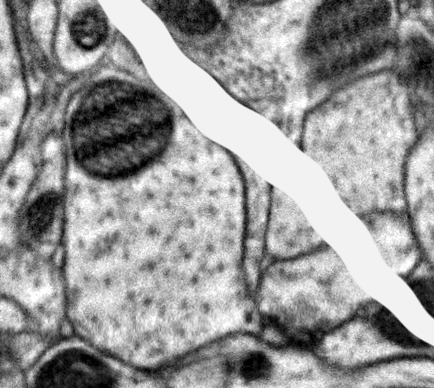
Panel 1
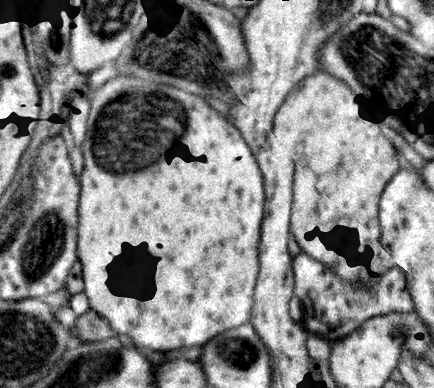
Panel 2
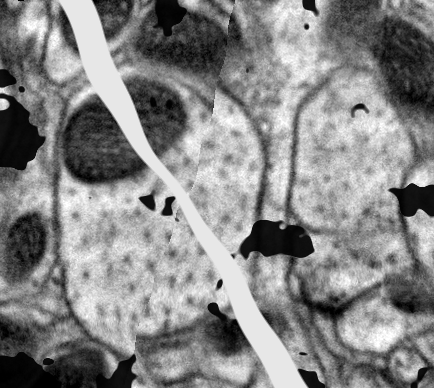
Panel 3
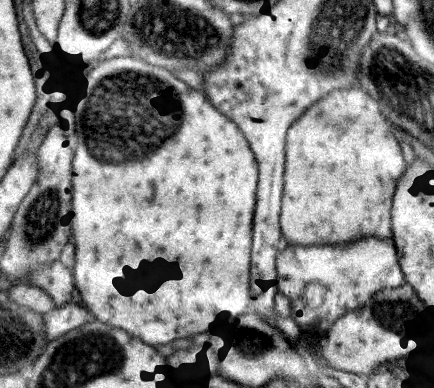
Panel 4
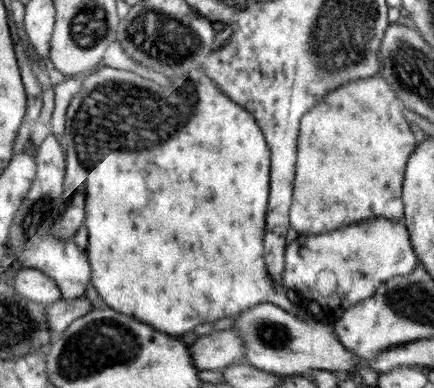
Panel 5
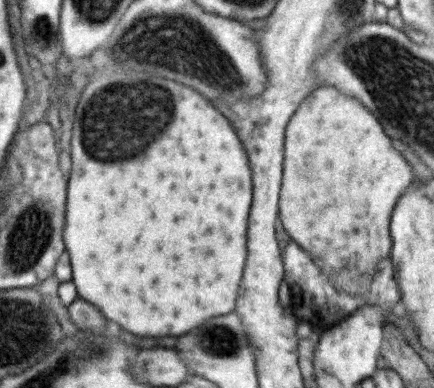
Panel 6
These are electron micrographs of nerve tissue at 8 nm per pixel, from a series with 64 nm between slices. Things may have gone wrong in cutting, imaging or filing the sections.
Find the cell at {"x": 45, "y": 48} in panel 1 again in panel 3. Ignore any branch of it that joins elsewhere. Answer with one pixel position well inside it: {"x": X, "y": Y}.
{"x": 32, "y": 25}

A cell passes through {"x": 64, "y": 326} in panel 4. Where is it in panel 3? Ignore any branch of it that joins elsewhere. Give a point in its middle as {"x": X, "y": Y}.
{"x": 66, "y": 331}

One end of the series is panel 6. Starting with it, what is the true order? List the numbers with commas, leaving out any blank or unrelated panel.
6, 2, 3, 4, 5, 1

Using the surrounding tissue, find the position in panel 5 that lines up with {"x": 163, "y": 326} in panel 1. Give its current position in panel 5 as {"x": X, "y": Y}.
{"x": 194, "y": 294}

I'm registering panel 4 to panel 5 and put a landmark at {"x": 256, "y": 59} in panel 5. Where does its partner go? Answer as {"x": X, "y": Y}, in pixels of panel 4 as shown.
{"x": 245, "y": 71}

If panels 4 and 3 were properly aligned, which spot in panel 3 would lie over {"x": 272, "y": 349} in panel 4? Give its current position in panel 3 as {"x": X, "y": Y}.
{"x": 285, "y": 331}

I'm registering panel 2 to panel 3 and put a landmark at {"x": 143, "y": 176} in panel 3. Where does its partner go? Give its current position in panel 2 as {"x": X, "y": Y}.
{"x": 161, "y": 173}

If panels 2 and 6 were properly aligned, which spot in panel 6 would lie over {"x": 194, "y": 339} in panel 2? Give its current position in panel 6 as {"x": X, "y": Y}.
{"x": 183, "y": 327}

